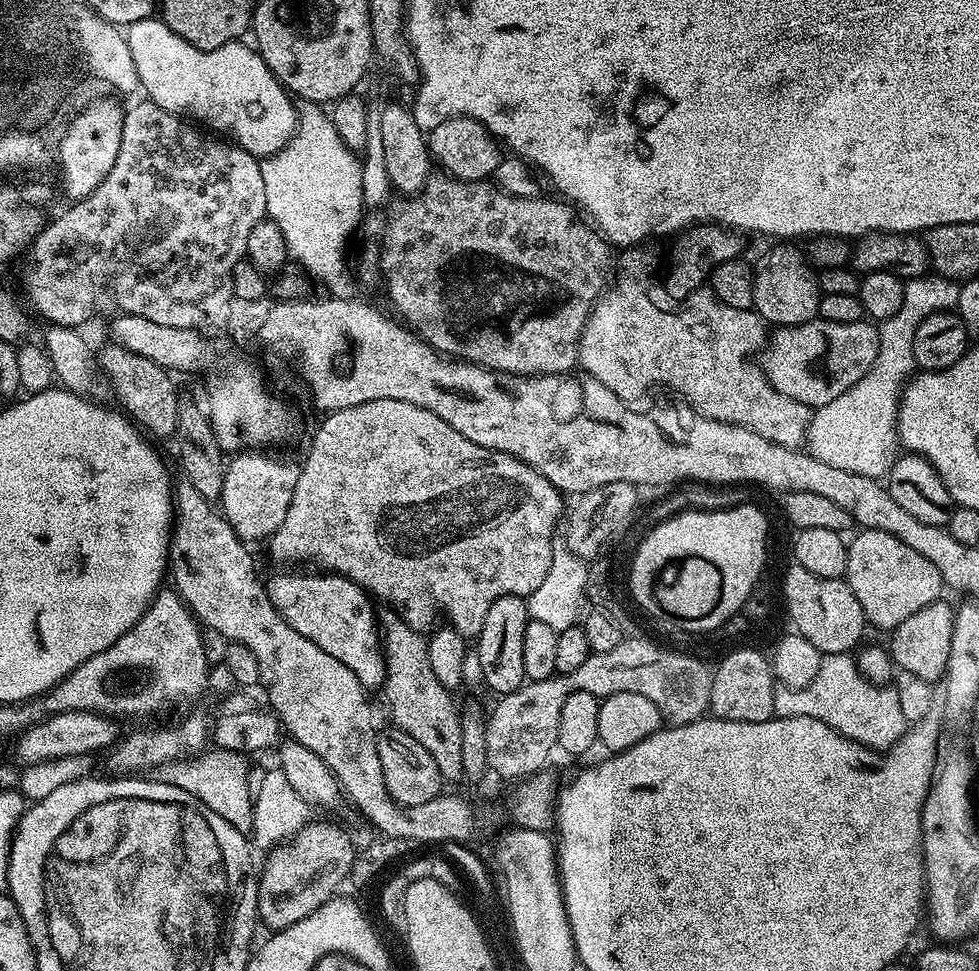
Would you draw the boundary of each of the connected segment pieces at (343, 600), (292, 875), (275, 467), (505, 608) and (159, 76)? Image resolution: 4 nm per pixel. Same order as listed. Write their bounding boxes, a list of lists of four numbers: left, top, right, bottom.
[[267,572,385,689],[256,822,357,930],[218,450,299,541],[474,596,529,696],[126,18,297,158]]

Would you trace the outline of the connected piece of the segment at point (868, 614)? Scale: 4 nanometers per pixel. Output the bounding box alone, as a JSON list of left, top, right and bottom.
[846,528,942,630]

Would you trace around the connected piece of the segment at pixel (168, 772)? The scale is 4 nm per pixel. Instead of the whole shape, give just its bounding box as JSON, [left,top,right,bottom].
[158,751,254,833]

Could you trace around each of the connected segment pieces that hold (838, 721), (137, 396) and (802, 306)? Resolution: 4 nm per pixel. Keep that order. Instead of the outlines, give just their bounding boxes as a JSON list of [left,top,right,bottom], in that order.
[[774,653,906,750],[98,344,181,437],[754,246,822,328]]

